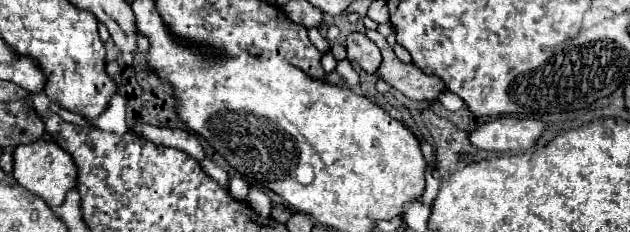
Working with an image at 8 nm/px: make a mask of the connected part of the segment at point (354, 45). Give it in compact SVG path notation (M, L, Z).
M348 33L346 37L346 51L348 51L348 61L356 61L366 73L376 73L382 55L380 51L374 51L374 43L364 35L364 33Z

